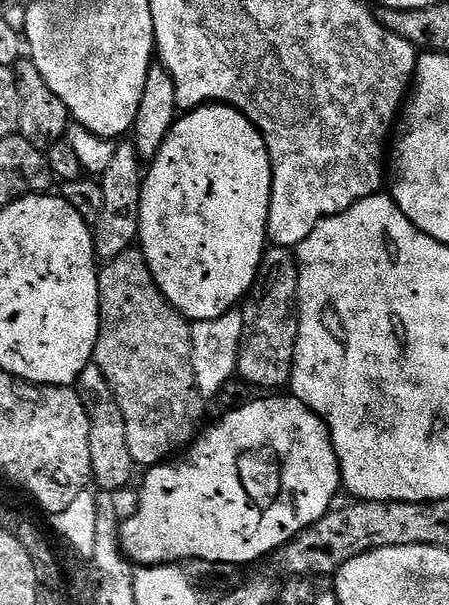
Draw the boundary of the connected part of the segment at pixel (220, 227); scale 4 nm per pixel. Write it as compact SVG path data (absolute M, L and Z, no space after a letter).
M207 103L201 108L194 108L176 119L175 125L169 130L169 138L161 146L161 150L150 161L143 177L143 193L141 194L141 214L139 215L138 247L147 260L149 270L161 290L161 294L181 313L188 321L216 320L226 312L232 311L246 297L255 286L255 279L261 266L263 253L269 247L267 239L267 219L271 205L271 159L269 150L265 146L265 138L245 114L227 104Z

